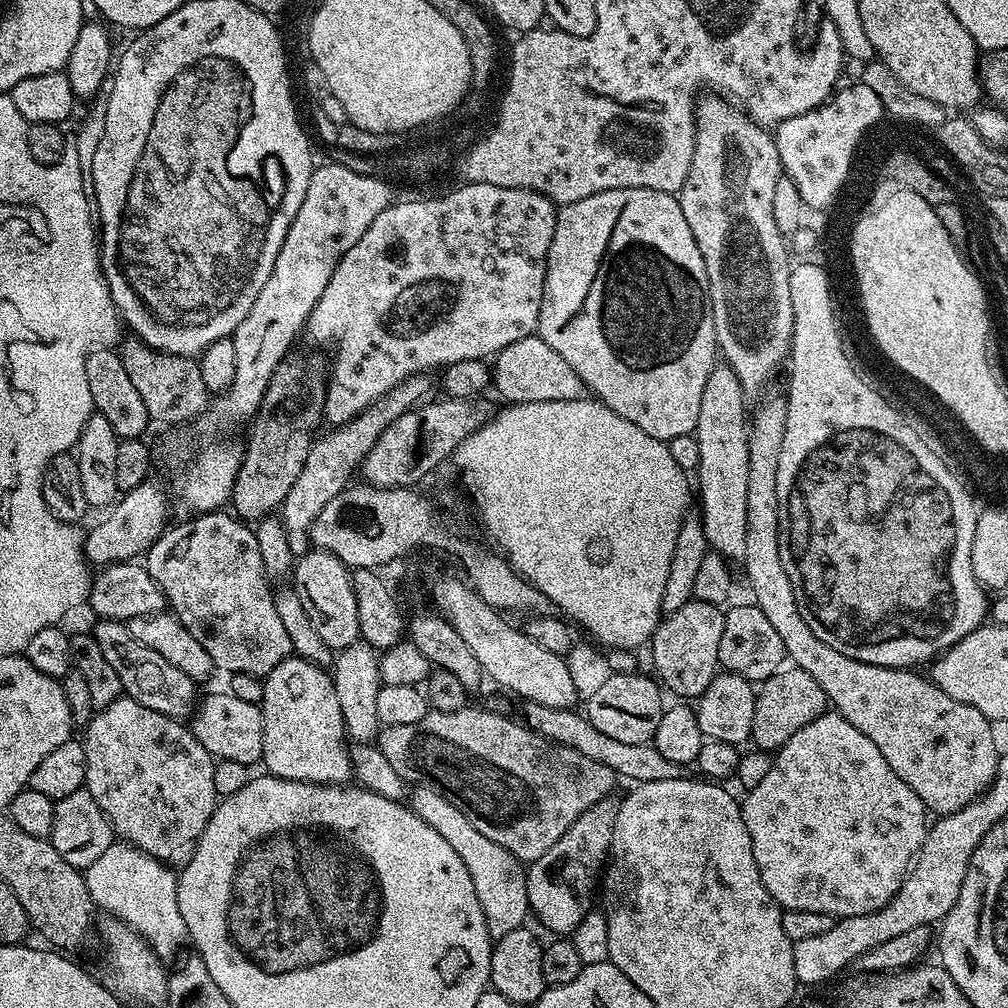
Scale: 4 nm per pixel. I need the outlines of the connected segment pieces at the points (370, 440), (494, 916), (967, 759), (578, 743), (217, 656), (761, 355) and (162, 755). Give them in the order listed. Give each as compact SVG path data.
M428 374L406 378L394 390L387 392L377 404L371 404L365 412L359 412L348 424L333 427L328 430L332 432L326 433L324 437L321 435L313 439L310 454L306 454L306 462L302 462L302 474L298 474L294 486L290 486L290 494L286 494L284 503L278 509L278 515L284 521L290 550L294 554L309 551L314 518L322 514L330 498L353 483L352 475L361 471L366 454L370 454L370 450L374 450L374 442L382 438L382 430L386 430L390 422L402 418L402 414L411 408L418 408L433 399L432 378Z
M416 786L411 789L410 807L412 812L426 822L426 826L434 826L442 838L462 858L466 870L470 870L470 882L474 882L474 894L478 894L478 906L482 906L482 918L486 918L486 930L493 941L510 934L510 930L525 927L530 909L527 898L527 878L525 861L519 860L506 846L498 846L491 838L486 838L467 820L466 814L458 810L442 794L433 788Z
M783 395L771 396L767 397L767 399L769 398L768 401L757 406L756 414L754 410L748 429L750 479L746 490L746 550L744 551L742 567L744 567L744 576L748 579L748 588L752 591L751 599L762 610L762 614L766 614L766 618L773 624L775 632L782 638L782 646L787 659L795 667L801 668L806 674L810 674L810 678L814 678L814 682L818 682L818 686L822 686L822 690L827 694L829 705L840 715L845 716L851 724L858 726L858 730L862 730L862 734L866 734L866 738L870 738L870 742L874 742L874 746L878 746L878 750L882 750L882 758L886 758L886 762L890 762L890 770L894 770L894 774L898 774L898 778L902 778L902 782L906 782L906 786L910 786L910 790L914 790L914 794L918 794L918 798L922 798L925 809L937 817L954 814L958 810L970 806L970 802L977 800L996 777L996 767L1000 761L1001 753L996 752L996 736L992 733L992 728L994 728L993 721L987 720L980 711L974 710L974 706L966 706L966 702L957 702L955 698L950 698L950 694L942 694L942 690L938 690L938 686L932 683L931 679L924 677L923 680L918 674L919 671L907 668L874 666L870 662L862 662L858 658L846 658L846 654L838 654L838 650L834 650L834 646L826 646L826 642L822 642L822 638L818 638L814 635L814 630L810 630L810 626L806 626L805 620L802 619L802 614L798 610L798 602L794 598L794 586L790 586L790 577L787 576L785 568L782 567L782 550L778 546L778 458L782 455L782 438L786 438L788 402Z
M527 702L523 705L523 723L528 725L529 730L538 733L542 738L560 744L570 750L578 750L586 758L598 762L602 766L610 766L621 781L632 780L633 785L645 784L646 782L662 782L666 778L685 778L685 765L678 762L669 762L658 754L655 744L631 744L630 742L617 742L602 734L589 722L583 711L576 712L575 707L555 708L554 706L542 706L538 702Z
M228 510L202 512L195 518L188 518L185 524L175 524L173 523L165 528L162 535L154 542L154 546L150 546L146 553L148 573L150 578L154 578L154 582L162 590L167 607L171 609L176 619L182 622L182 626L186 626L186 630L190 630L190 634L194 634L194 638L198 638L198 642L205 648L206 654L210 654L210 662L213 669L220 671L221 668L224 674L237 672L238 674L250 674L261 678L268 676L270 670L274 670L274 666L278 666L278 662L282 662L287 656L293 655L293 650L290 646L290 638L286 634L286 629L282 627L282 621L278 619L274 588L268 579L268 575L264 572L262 554L258 550L258 538L255 531L245 521L241 520L239 516Z
M704 94L696 101L696 141L694 142L694 158L690 164L690 174L686 176L686 182L680 187L678 199L682 206L682 215L686 223L690 225L690 234L694 234L694 242L698 242L698 250L702 250L702 262L706 262L706 278L710 282L710 302L714 314L714 334L716 335L716 347L723 363L738 378L745 397L752 398L759 392L769 391L768 383L780 372L780 367L785 367L792 351L792 335L794 334L794 302L790 302L790 274L792 264L788 260L788 248L784 245L786 236L779 232L774 222L773 199L774 186L779 182L782 175L780 167L780 155L776 145L775 135L769 129L762 128L744 111L743 107L737 106L733 101L715 94Z
M126 695L99 709L83 732L86 754L84 787L94 802L98 802L102 814L106 814L113 833L123 843L133 844L173 870L184 868L190 862L196 843L202 838L202 830L206 830L206 822L210 822L218 803L214 790L216 760L206 746L194 738L191 727L166 714L158 714L158 710L150 710L150 706L142 706Z

